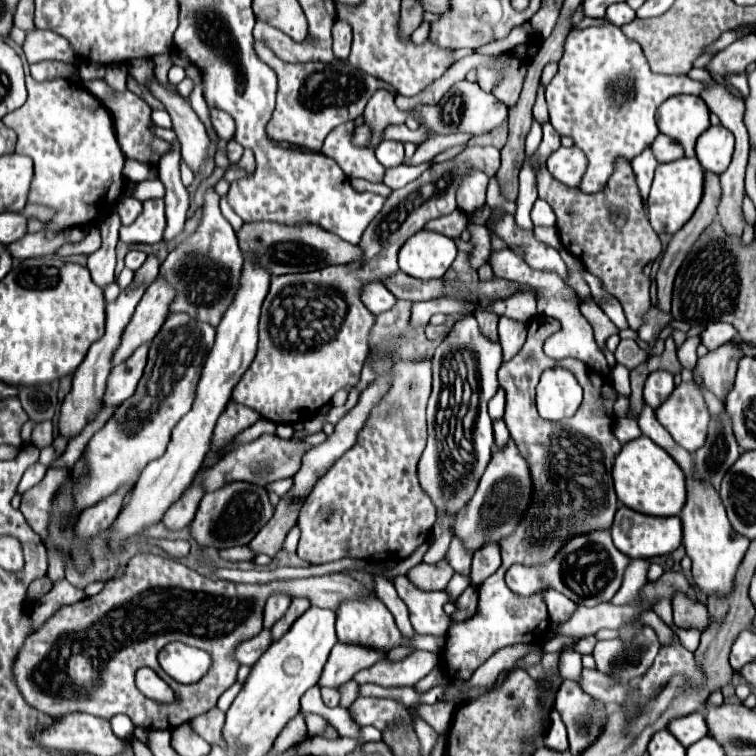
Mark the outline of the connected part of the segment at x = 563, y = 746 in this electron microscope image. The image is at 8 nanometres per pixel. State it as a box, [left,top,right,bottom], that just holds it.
[544,709,568,751]

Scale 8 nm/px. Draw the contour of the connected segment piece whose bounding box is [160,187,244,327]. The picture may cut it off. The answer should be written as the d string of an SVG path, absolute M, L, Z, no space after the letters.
M208 187L202 205L202 219L196 233L190 235L182 245L178 245L160 267L160 275L166 277L178 293L170 307L170 313L184 311L190 317L210 323L212 327L218 326L226 307L230 307L244 263L236 233L222 217L218 201L220 197L214 193L212 187Z

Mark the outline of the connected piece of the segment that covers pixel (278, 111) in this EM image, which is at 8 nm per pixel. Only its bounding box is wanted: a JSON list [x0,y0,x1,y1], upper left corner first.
[256,41,398,151]

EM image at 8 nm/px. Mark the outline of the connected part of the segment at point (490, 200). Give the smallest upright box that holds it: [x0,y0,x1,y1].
[486,177,516,215]

